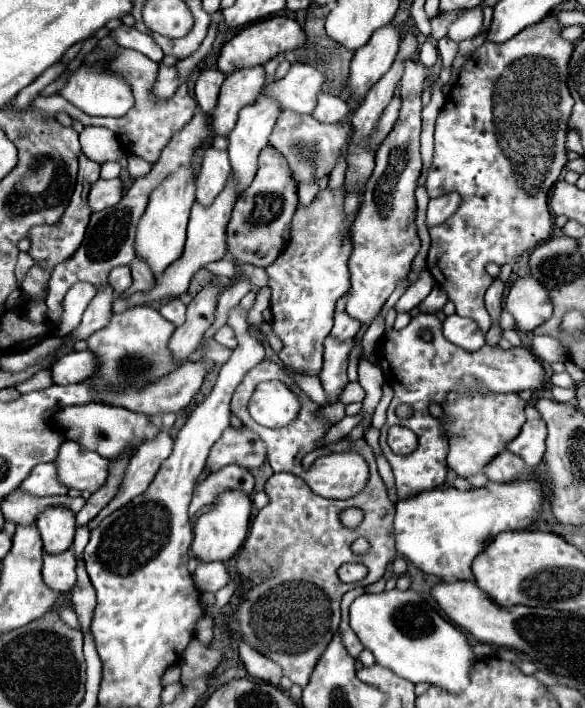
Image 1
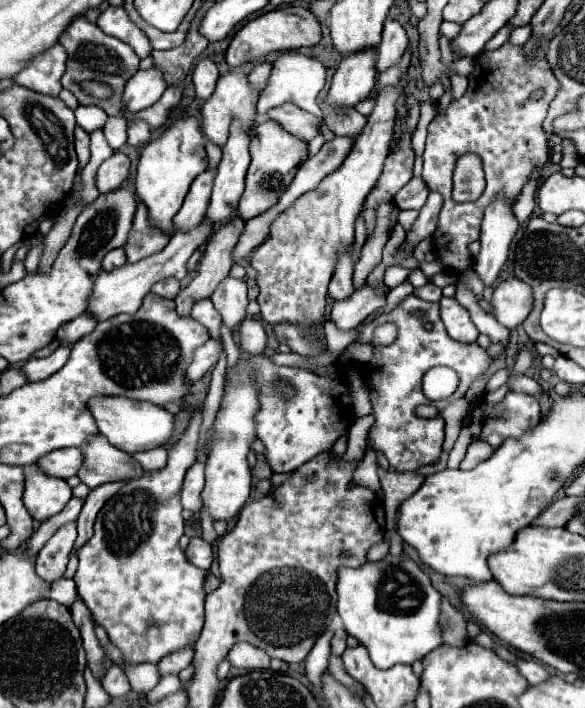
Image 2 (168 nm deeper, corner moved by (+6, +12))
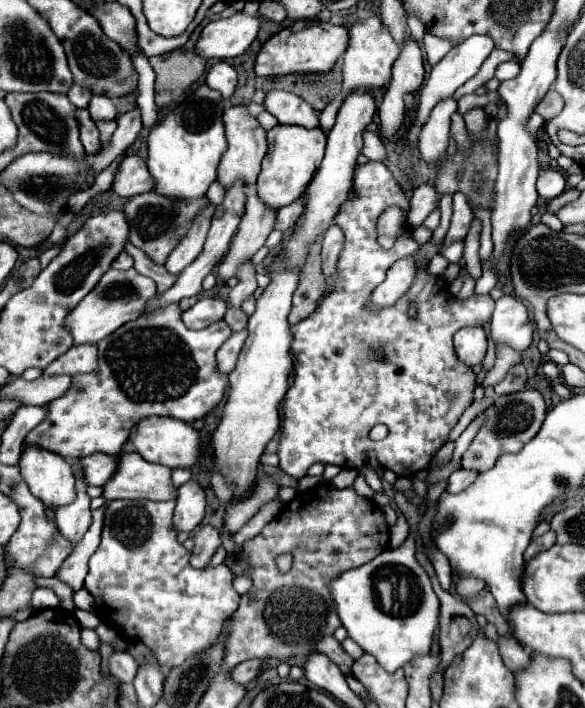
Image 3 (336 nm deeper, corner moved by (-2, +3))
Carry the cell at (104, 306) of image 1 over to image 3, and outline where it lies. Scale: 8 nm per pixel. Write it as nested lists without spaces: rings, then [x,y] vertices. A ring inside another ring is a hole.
[[[73,345],[65,355],[57,357],[43,375],[77,375],[97,371],[97,347],[95,345]]]

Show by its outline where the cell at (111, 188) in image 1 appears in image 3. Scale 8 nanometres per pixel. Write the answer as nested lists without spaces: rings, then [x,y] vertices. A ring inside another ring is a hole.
[[[127,155],[119,165],[111,191],[115,191],[119,197],[135,197],[147,193],[151,187],[153,179],[147,171],[145,161],[139,159],[137,155]]]

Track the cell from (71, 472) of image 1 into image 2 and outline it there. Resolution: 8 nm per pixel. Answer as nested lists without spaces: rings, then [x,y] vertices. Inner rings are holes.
[[[97,434],[83,448],[83,466],[77,476],[89,488],[97,488],[107,482],[127,482],[145,474],[147,470],[143,470],[133,456],[111,446],[105,436]]]

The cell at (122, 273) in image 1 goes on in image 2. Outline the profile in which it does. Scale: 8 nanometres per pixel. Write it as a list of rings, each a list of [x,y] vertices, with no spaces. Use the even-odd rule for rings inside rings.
[[[115,248],[115,250],[111,250],[111,252],[105,254],[105,258],[103,258],[103,268],[105,268],[105,270],[113,270],[113,268],[123,266],[125,262],[127,262],[125,250],[123,250],[123,248]]]

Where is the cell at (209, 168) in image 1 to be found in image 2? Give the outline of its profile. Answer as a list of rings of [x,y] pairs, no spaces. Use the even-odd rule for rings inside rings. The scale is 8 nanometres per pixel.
[[[205,170],[193,180],[181,210],[173,218],[173,234],[189,232],[191,228],[201,224],[201,220],[203,220],[203,216],[207,212],[209,196],[211,196],[213,176],[215,176],[215,170]]]

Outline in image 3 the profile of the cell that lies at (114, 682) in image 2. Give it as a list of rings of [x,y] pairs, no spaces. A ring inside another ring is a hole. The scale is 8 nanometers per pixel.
[[[113,651],[109,659],[109,669],[111,669],[111,675],[115,675],[119,681],[131,683],[137,673],[137,663],[127,651]]]

